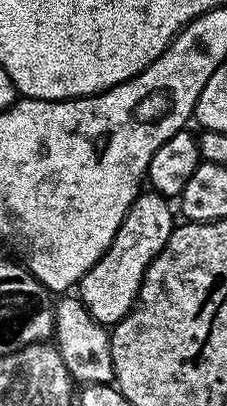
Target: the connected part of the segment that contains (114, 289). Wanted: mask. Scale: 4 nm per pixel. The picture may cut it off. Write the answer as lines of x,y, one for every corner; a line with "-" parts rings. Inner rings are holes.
141,190
130,209
126,209
126,217
122,217
122,225
118,225
114,241
110,241
110,249
106,249
106,253
102,253
98,262
80,279
78,298
84,302
84,308
88,310
95,323
115,325
132,312
144,274
154,257
162,253
166,241
170,241
170,233
174,226
174,207
168,203
171,202
156,191

